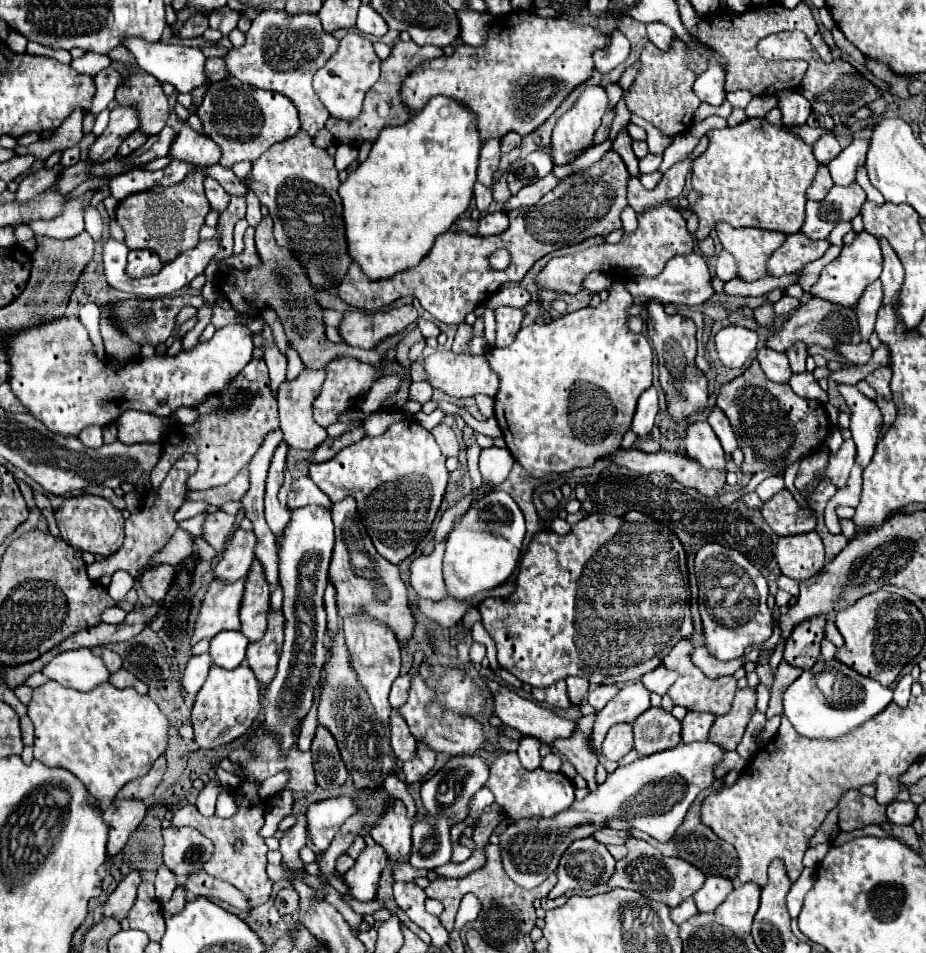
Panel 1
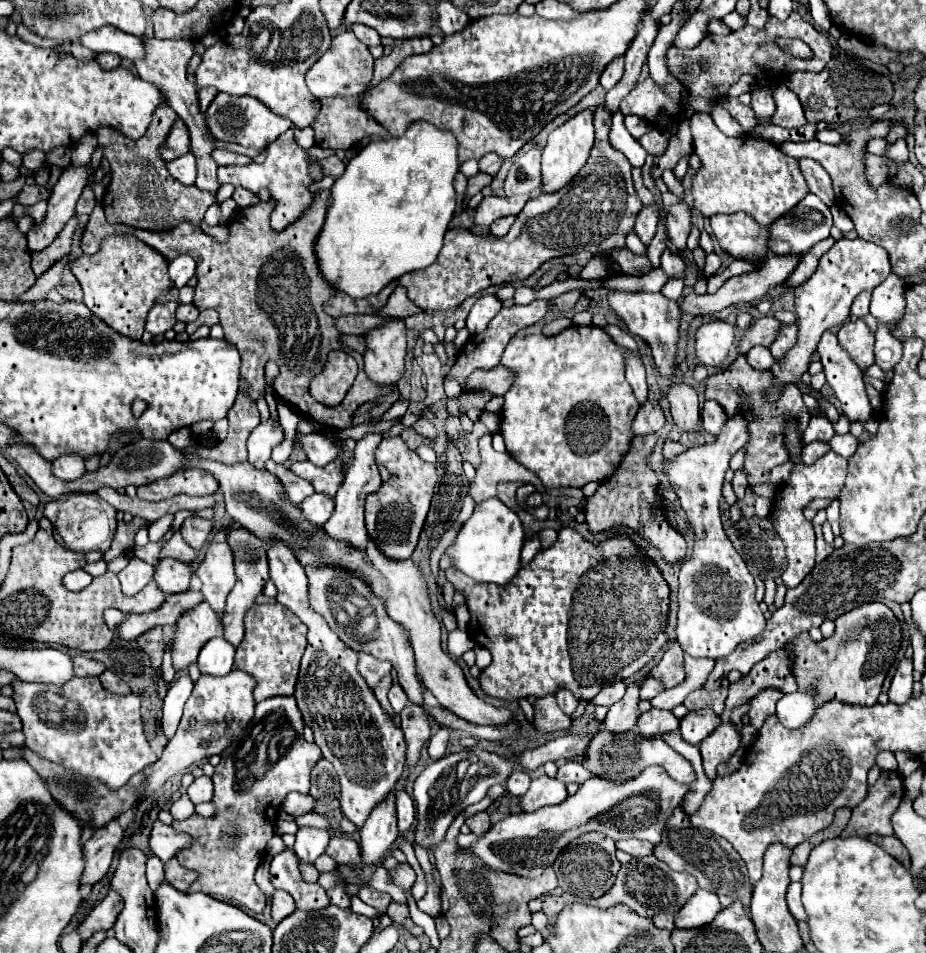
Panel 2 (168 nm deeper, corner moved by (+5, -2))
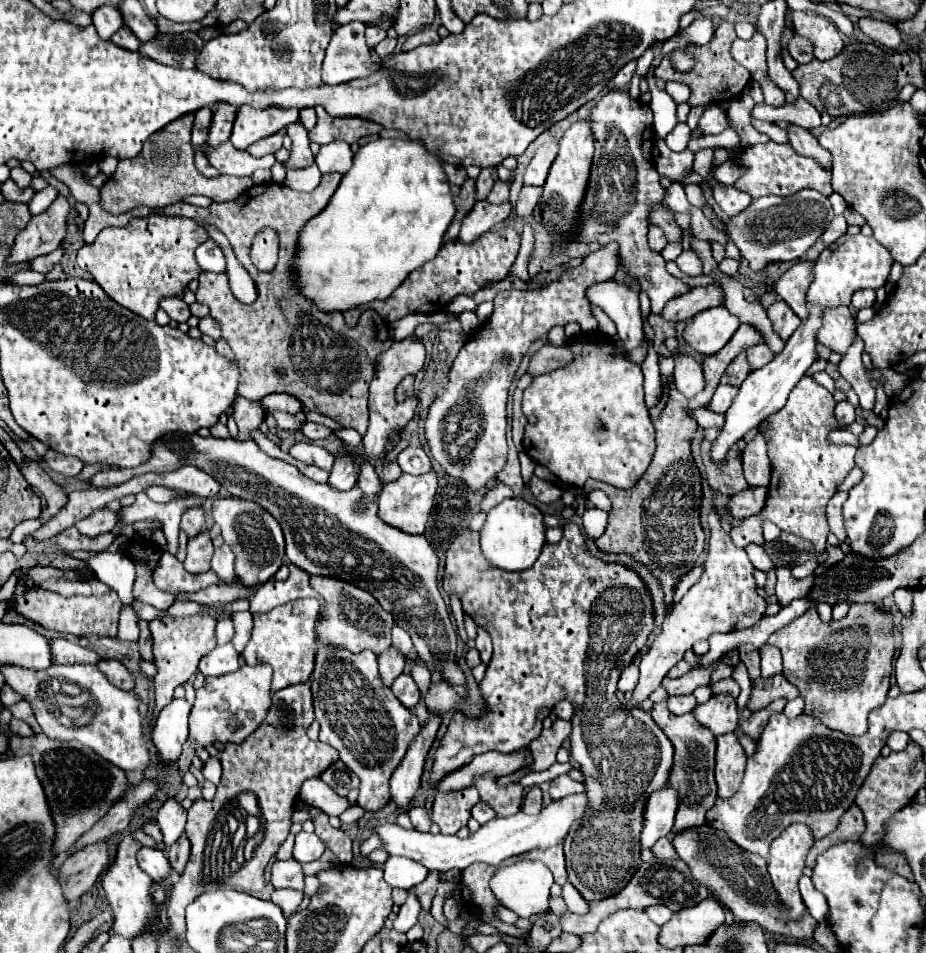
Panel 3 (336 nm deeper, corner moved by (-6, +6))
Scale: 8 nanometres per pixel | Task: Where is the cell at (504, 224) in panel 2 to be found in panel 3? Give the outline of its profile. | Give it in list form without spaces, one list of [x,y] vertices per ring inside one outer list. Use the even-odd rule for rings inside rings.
[[[525,185],[521,195],[519,195],[519,203],[517,203],[517,213],[519,215],[531,215],[539,197],[543,193],[543,187],[533,187],[533,185]]]

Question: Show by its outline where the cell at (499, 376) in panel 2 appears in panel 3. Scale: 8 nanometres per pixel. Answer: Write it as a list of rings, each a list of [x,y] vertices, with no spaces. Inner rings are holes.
[[[545,345],[541,351],[537,351],[533,357],[531,357],[531,363],[529,363],[529,373],[531,375],[543,375],[543,373],[549,373],[549,371],[555,371],[559,367],[565,367],[573,361],[573,351],[565,347],[551,347],[551,345]]]

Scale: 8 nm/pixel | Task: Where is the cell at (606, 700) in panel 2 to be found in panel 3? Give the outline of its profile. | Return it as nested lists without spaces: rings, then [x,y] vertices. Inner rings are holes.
[[[631,663],[631,665],[625,667],[623,673],[621,673],[619,689],[621,689],[621,691],[633,691],[635,685],[637,685],[637,681],[639,681],[639,667]]]

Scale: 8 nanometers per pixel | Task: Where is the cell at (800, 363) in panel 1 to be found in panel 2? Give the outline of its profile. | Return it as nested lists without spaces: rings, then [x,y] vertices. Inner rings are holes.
[[[786,325],[780,337],[776,337],[776,341],[770,345],[770,351],[776,359],[784,359],[786,353],[796,345],[796,341],[798,341],[798,325]]]

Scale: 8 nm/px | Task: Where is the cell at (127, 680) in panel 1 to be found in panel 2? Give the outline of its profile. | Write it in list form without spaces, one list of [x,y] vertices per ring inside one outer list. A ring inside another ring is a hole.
[[[104,671],[104,673],[100,675],[100,681],[102,681],[104,689],[108,689],[108,691],[112,691],[112,693],[118,693],[118,695],[128,695],[128,693],[132,693],[130,687],[128,687],[120,677],[116,677],[112,671]]]

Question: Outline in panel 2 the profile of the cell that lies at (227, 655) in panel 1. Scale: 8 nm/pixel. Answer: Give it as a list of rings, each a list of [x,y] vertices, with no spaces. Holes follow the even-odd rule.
[[[224,637],[210,639],[200,651],[200,671],[208,675],[226,675],[234,667],[236,647],[228,643]]]

